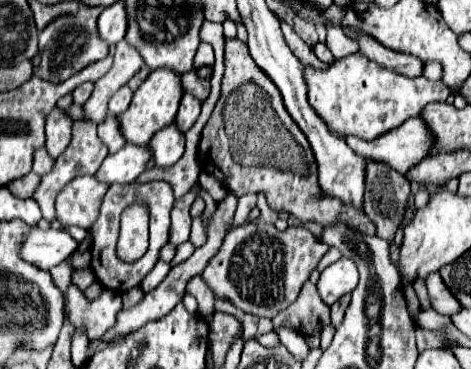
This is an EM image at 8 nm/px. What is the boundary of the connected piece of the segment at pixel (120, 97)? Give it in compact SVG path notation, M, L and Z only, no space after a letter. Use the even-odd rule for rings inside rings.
M121 86L121 90L117 90L109 102L109 112L111 114L121 114L129 108L131 104L131 98L133 98L133 92L129 86Z

